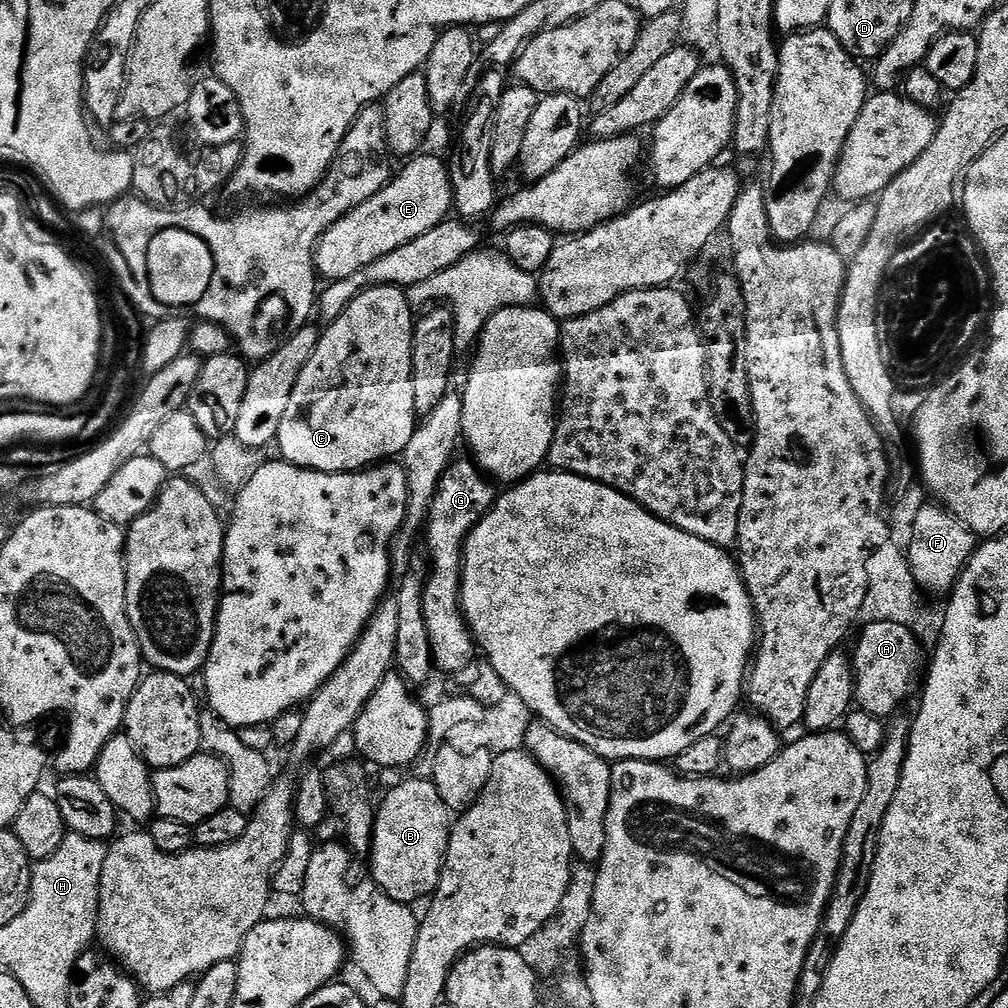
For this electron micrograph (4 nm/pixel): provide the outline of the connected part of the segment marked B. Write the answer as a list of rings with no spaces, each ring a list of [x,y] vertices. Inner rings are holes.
[[[428,778],[403,779],[385,794],[375,811],[372,847],[368,856],[372,860],[370,876],[388,897],[410,906],[436,891],[449,846],[452,814]]]

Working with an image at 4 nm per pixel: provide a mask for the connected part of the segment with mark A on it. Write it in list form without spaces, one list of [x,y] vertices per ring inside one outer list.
[[[872,621],[871,623],[865,623],[863,625],[864,633],[860,636],[860,641],[856,644],[856,656],[854,652],[854,668],[855,668],[855,678],[856,678],[856,694],[854,697],[855,703],[859,705],[861,709],[865,712],[869,712],[871,716],[878,716],[881,718],[889,718],[896,713],[900,712],[901,709],[905,707],[904,703],[908,700],[908,695],[912,692],[912,687],[916,684],[916,675],[921,675],[922,666],[920,670],[920,640],[915,636],[913,629],[909,627],[907,624],[899,624],[898,622],[890,622],[890,621]]]

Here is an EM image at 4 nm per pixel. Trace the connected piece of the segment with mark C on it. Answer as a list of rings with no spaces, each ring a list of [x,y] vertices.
[[[367,288],[365,292],[358,294],[336,320],[333,320],[323,329],[320,340],[317,342],[313,356],[306,362],[301,376],[290,395],[290,404],[283,415],[281,425],[278,428],[275,443],[280,444],[279,455],[287,463],[299,468],[309,468],[311,472],[358,472],[365,468],[371,468],[381,462],[391,461],[399,457],[406,450],[410,438],[416,432],[418,417],[414,408],[413,383],[411,382],[411,356],[412,335],[414,327],[413,305],[410,303],[403,288]]]

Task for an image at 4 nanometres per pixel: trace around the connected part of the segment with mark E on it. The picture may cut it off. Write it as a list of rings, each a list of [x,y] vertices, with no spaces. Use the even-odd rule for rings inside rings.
[[[417,154],[407,161],[404,169],[397,171],[391,182],[374,198],[362,202],[362,206],[352,208],[347,215],[342,217],[334,226],[324,232],[323,237],[316,245],[316,268],[317,273],[327,281],[336,281],[352,276],[370,266],[370,262],[378,262],[390,250],[398,250],[398,246],[406,246],[406,242],[414,242],[414,238],[422,238],[426,230],[434,230],[434,226],[444,223],[449,219],[453,211],[452,202],[452,173],[449,165],[444,164],[436,156],[424,156]]]

